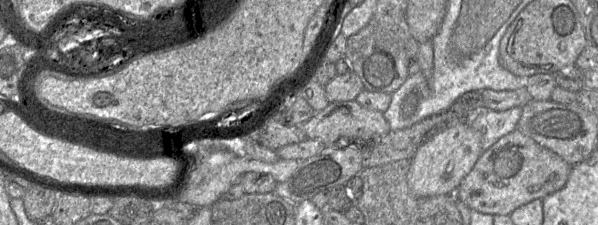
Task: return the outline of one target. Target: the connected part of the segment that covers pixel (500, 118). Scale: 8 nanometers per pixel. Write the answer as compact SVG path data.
M513 107L505 111L486 109L465 121L481 134L482 150L485 151L517 128L521 114L522 107Z

